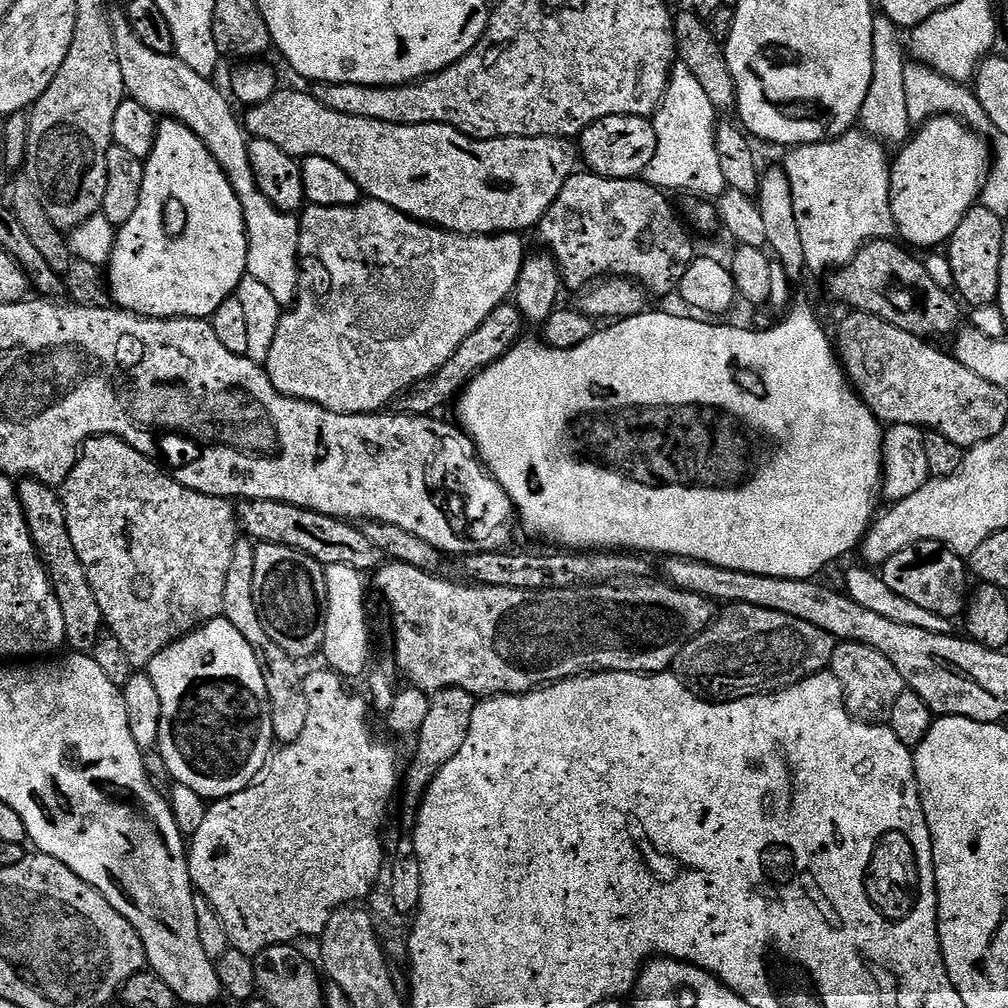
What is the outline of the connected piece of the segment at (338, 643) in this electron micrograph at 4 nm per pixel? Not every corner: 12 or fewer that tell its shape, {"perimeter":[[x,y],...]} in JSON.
{"perimeter":[[324,570],[323,663],[345,678],[370,668],[365,573]]}

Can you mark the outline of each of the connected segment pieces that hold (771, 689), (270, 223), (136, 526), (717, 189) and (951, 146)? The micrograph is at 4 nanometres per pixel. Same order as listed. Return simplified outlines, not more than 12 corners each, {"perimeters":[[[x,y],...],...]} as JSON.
{"perimeters":[[[729,604],[691,642],[708,692],[771,694],[831,665],[802,618]],[[110,16],[124,91],[182,122],[242,202],[248,276],[281,306],[300,286],[300,221],[258,190],[229,97]],[[121,436],[58,492],[133,669],[223,613],[238,516]],[[673,67],[643,179],[716,198],[739,245],[764,248],[759,205],[727,189],[718,109]],[[936,116],[892,164],[892,224],[939,249],[977,207],[989,141]]]}

